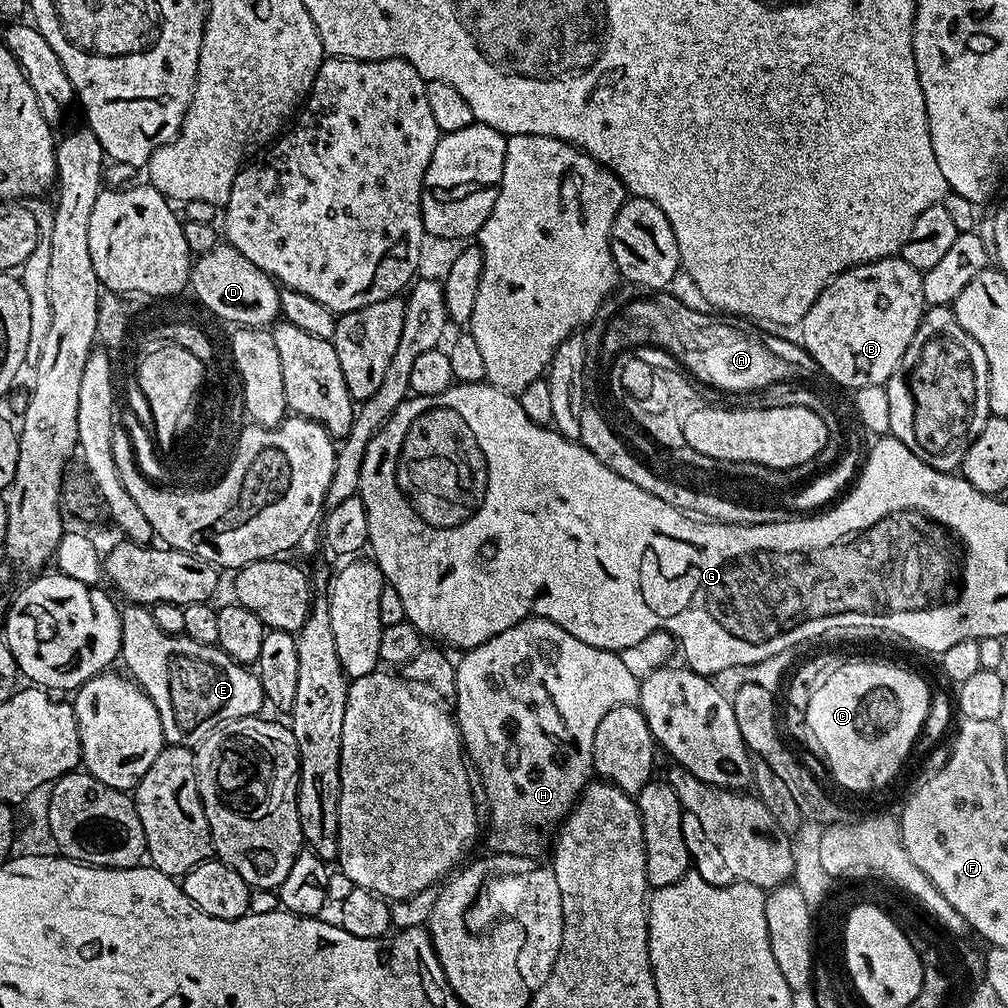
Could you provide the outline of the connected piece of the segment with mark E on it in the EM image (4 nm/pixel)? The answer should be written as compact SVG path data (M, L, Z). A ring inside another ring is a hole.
M128 604L120 613L120 621L122 622L122 646L120 647L119 659L122 661L122 664L124 660L125 666L128 667L126 669L127 675L136 681L136 685L147 694L150 702L154 702L154 710L158 710L158 718L162 722L162 734L164 735L165 745L174 748L195 749L196 745L201 744L219 724L224 724L228 720L237 720L243 716L257 715L261 711L260 707L265 707L266 701L264 699L264 691L260 685L259 675L251 667L239 664L234 658L230 658L219 646L215 644L203 644L183 634L172 635L170 633L164 633L159 628L151 611L147 607L139 604Z

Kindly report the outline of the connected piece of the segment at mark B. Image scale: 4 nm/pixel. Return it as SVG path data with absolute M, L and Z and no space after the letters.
M901 258L872 260L838 273L822 290L814 306L806 310L804 319L798 325L802 346L817 369L847 390L875 384L887 385L924 317L926 305L922 294L923 281L922 272Z

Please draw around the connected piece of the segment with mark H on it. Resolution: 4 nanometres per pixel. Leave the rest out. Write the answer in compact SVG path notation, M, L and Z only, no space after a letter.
M529 618L510 626L510 630L502 630L494 638L482 642L482 646L465 651L461 660L456 664L456 694L454 697L454 719L460 726L460 739L464 741L464 750L475 775L478 784L484 787L484 796L488 799L488 812L486 808L486 824L492 829L488 832L488 844L493 853L506 855L520 855L531 858L539 857L539 852L544 847L549 847L558 825L564 817L572 811L584 789L588 787L594 776L592 767L592 747L594 746L594 729L584 728L584 720L564 720L564 640L568 632L562 630L549 620Z

